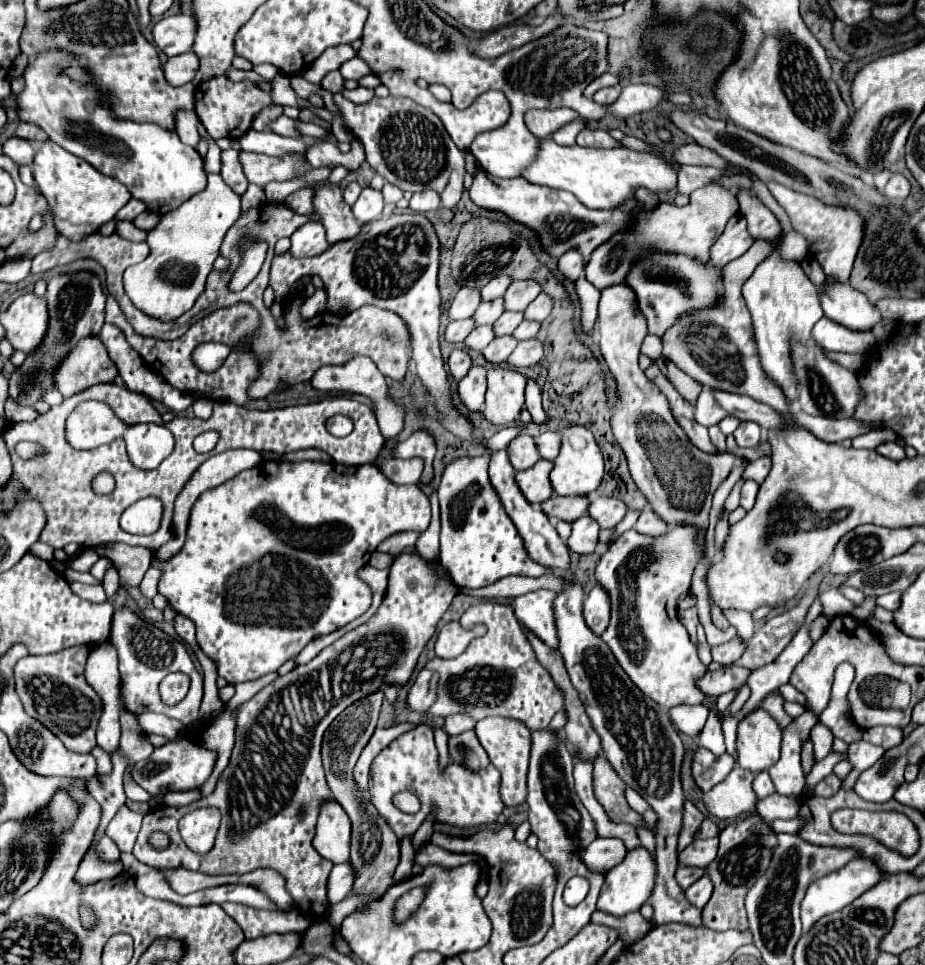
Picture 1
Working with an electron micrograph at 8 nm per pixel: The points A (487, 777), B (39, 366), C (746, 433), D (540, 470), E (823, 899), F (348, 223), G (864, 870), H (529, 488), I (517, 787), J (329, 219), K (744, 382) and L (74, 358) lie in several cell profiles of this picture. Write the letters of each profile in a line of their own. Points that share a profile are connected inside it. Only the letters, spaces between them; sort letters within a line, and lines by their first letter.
A
B
C
D H
E G
F J
I
K
L

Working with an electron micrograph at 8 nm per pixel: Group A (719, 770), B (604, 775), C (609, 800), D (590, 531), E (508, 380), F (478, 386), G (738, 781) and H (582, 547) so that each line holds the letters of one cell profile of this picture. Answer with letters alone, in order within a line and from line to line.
A
B C
D H
E
F
G

